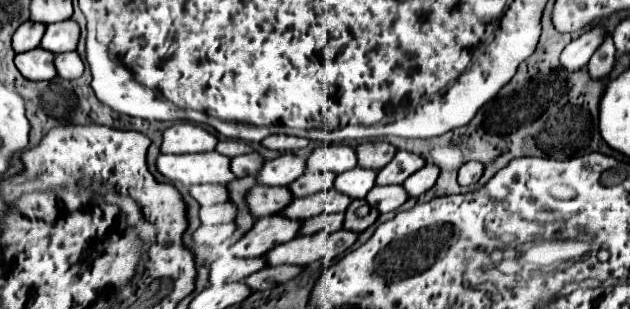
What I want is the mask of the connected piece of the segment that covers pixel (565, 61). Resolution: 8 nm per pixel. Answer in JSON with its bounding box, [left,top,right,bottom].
[560,26,608,72]

